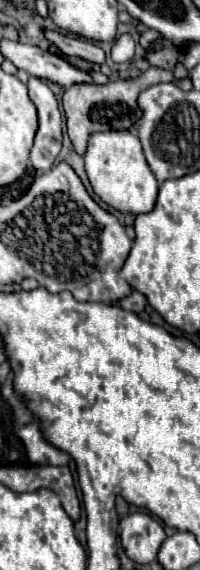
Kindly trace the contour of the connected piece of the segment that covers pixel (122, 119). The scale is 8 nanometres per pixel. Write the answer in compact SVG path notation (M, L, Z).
M149 67L147 71L141 73L141 77L133 81L111 81L107 85L73 85L65 89L63 93L63 109L67 115L67 131L69 139L79 155L85 153L87 149L87 139L89 133L93 131L109 131L109 129L133 129L133 123L141 117L141 111L137 107L137 95L155 85L155 83L173 83L175 75L171 71L159 69L159 67Z

